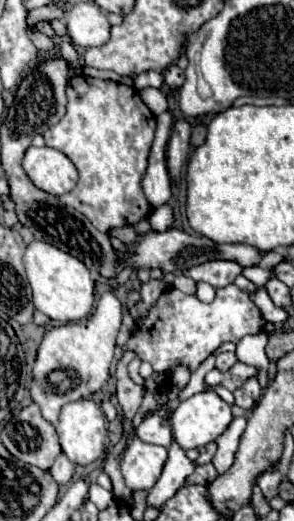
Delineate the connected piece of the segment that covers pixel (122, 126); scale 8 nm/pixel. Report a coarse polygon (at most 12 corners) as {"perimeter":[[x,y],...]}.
{"perimeter":[[67,86],[45,144],[79,170],[61,202],[97,230],[151,214],[155,116],[133,86]]}

